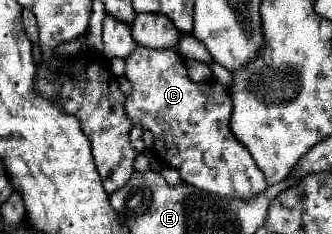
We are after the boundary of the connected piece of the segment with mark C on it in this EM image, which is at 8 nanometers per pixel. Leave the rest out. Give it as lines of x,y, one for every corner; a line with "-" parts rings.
139,45
125,59
125,77
133,87
125,99
127,117
133,125
153,133
157,157
177,169
183,183
221,197
251,199
263,193
267,183
261,169
229,129
233,103
221,83
213,79
195,83
187,77
179,53

